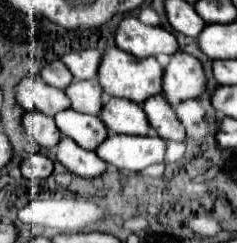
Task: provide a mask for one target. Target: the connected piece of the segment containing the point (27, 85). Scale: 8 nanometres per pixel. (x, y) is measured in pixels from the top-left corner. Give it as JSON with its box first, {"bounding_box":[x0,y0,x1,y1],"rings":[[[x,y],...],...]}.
{"bounding_box":[17,78,69,116],"rings":[[[25,78],[17,86],[17,102],[25,110],[39,110],[47,116],[69,110],[69,98],[65,96],[65,92],[45,84],[39,78]]]}

